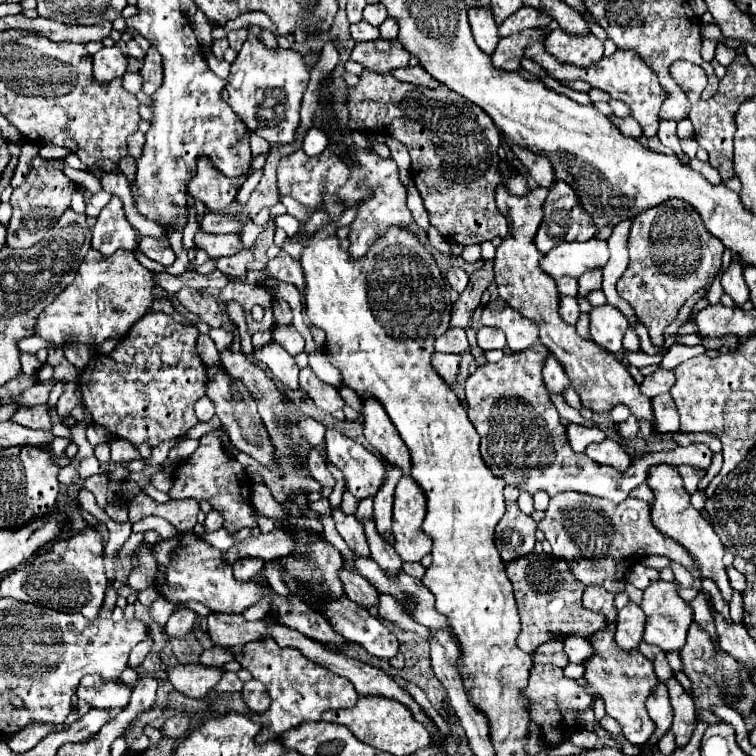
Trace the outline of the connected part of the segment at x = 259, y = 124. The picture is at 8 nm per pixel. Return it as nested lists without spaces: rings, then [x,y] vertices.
[[[251,26],[237,60],[231,64],[225,86],[229,106],[257,136],[269,140],[271,144],[291,144],[299,126],[299,106],[309,82],[309,70],[303,56],[295,50],[279,48],[279,52],[267,52],[267,48],[259,44],[255,32],[259,32],[259,28]]]

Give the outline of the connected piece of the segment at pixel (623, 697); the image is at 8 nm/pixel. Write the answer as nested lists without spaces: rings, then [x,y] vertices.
[[[585,586],[583,590],[583,608],[593,610],[593,612],[601,612],[605,616],[607,626],[593,632],[591,636],[587,636],[587,640],[591,642],[591,646],[595,648],[595,656],[591,656],[587,662],[583,662],[585,666],[585,680],[587,684],[601,694],[603,702],[605,702],[605,712],[615,718],[621,728],[625,738],[631,744],[645,744],[651,738],[651,732],[655,730],[653,720],[647,714],[645,708],[645,700],[651,696],[653,688],[657,686],[657,676],[653,672],[653,664],[641,654],[641,650],[633,650],[631,652],[623,652],[617,644],[615,644],[615,618],[617,618],[617,608],[613,604],[613,594],[607,592],[601,586]]]

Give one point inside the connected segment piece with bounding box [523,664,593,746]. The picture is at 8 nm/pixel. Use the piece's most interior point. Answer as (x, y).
(552, 698)

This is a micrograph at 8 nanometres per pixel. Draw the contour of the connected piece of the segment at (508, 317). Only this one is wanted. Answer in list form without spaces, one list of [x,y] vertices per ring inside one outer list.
[[[501,298],[491,300],[487,306],[483,306],[481,322],[485,326],[503,330],[511,352],[521,352],[523,348],[529,348],[531,344],[535,344],[535,340],[539,340],[539,328],[535,328],[535,324],[531,324],[531,320],[527,320],[523,314],[515,312]]]

